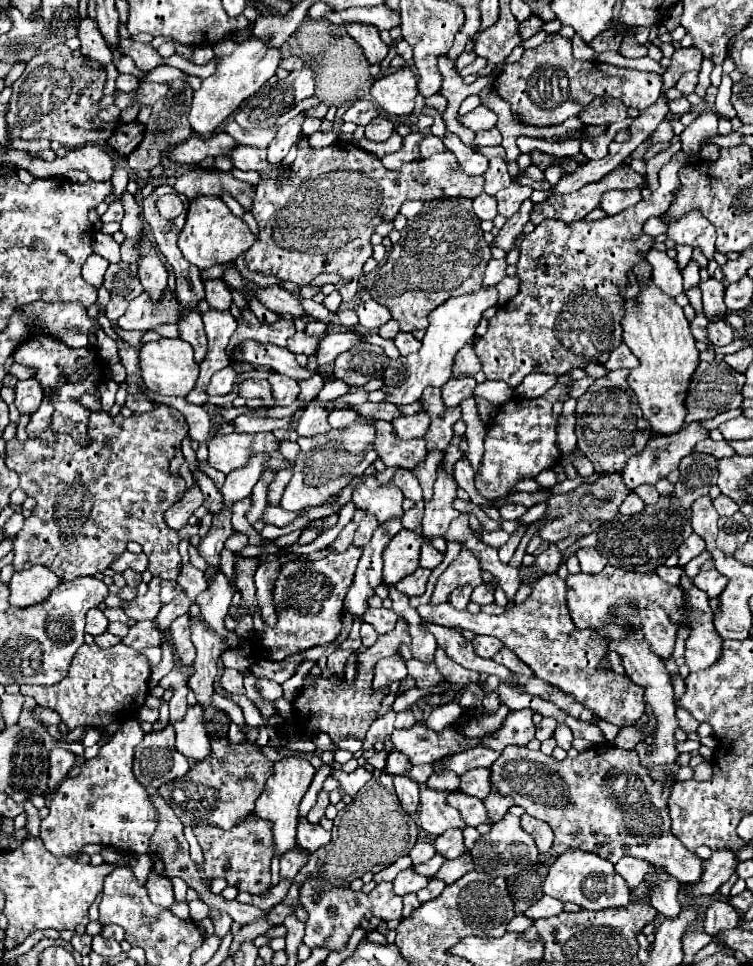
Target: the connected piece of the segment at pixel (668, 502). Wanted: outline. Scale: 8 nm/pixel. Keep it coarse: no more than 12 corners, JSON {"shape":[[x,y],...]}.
{"shape":[[718,459],[680,461],[670,497],[618,513],[578,539],[610,565],[654,571],[692,535],[690,505],[718,479]]}

